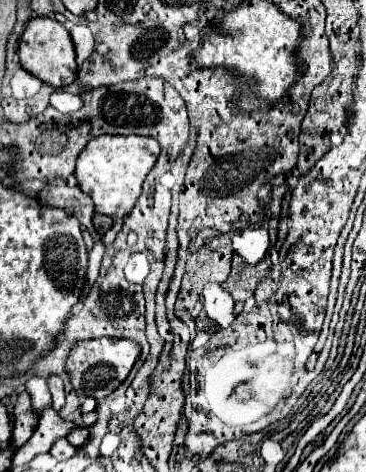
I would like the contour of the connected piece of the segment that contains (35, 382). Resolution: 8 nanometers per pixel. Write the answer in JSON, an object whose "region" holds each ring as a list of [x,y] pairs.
{"region":[[[33,377],[25,383],[25,389],[33,399],[33,411],[37,413],[37,417],[41,417],[43,411],[51,405],[51,393],[49,393],[47,381],[43,377]]]}

